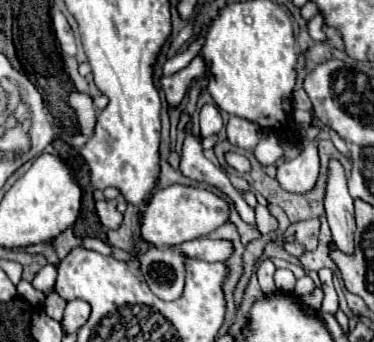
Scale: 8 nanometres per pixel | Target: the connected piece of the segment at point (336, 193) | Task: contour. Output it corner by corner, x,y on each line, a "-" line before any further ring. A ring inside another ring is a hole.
329,162
329,180
325,194
325,214
331,236
343,254
353,254
353,198
347,190
345,172
339,162

